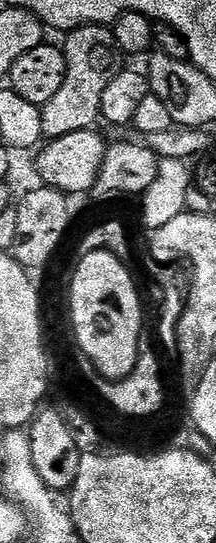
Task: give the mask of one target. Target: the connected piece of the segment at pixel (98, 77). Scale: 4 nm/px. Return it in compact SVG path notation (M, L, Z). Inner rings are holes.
M86 24L66 33L64 40L67 41L62 41L61 47L65 54L65 82L61 82L61 90L57 90L55 97L41 105L41 130L47 140L56 140L82 128L94 129L101 120L101 98L121 70L121 53L110 27Z

